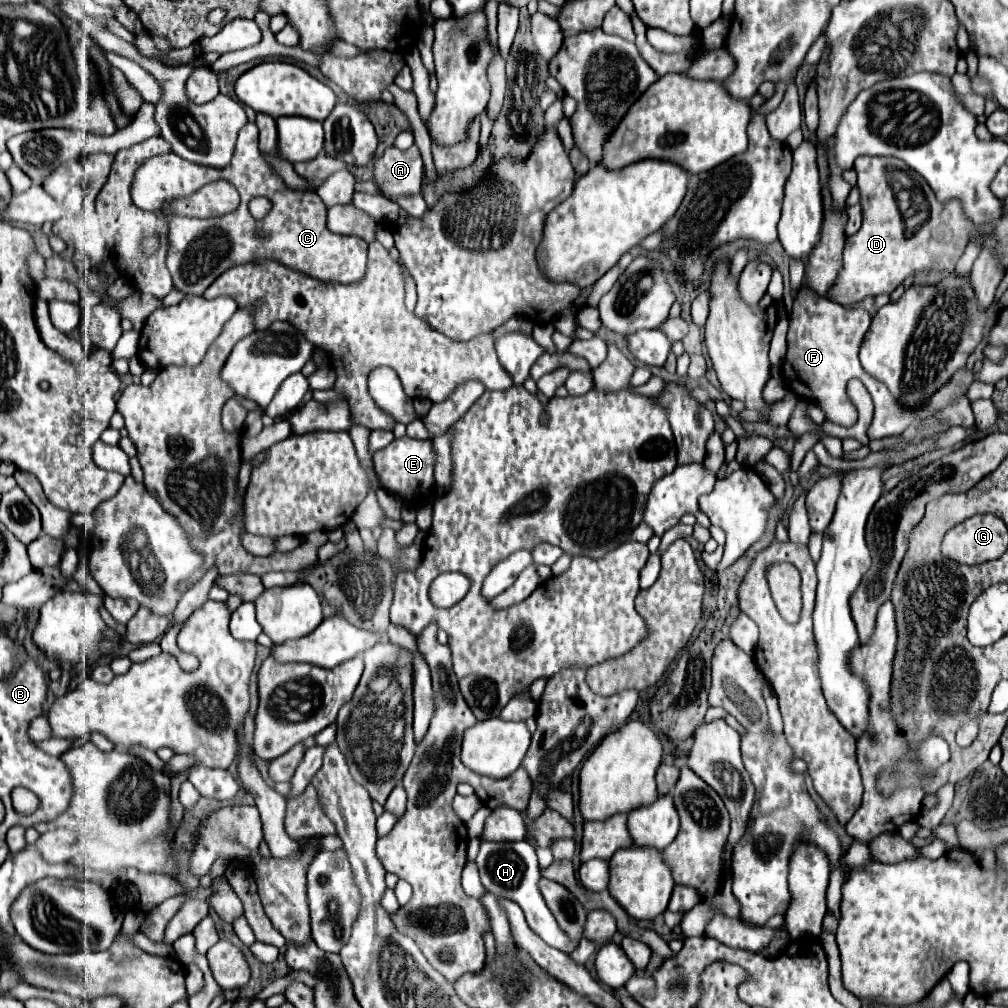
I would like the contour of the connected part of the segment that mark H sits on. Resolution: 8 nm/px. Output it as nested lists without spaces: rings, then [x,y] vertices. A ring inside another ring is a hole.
[[[526,840],[520,842],[520,846],[514,844],[494,844],[494,842],[482,842],[478,858],[476,858],[478,870],[480,870],[480,882],[484,884],[484,888],[492,894],[496,894],[498,898],[506,898],[516,902],[522,910],[524,916],[528,920],[528,926],[546,942],[552,944],[552,948],[558,948],[566,954],[574,952],[578,942],[574,942],[556,922],[556,918],[552,916],[552,912],[548,910],[548,906],[544,904],[544,898],[540,898],[540,890],[536,888],[538,880],[540,880],[540,868],[538,868],[538,858],[536,852],[532,848],[532,844],[528,844]]]

